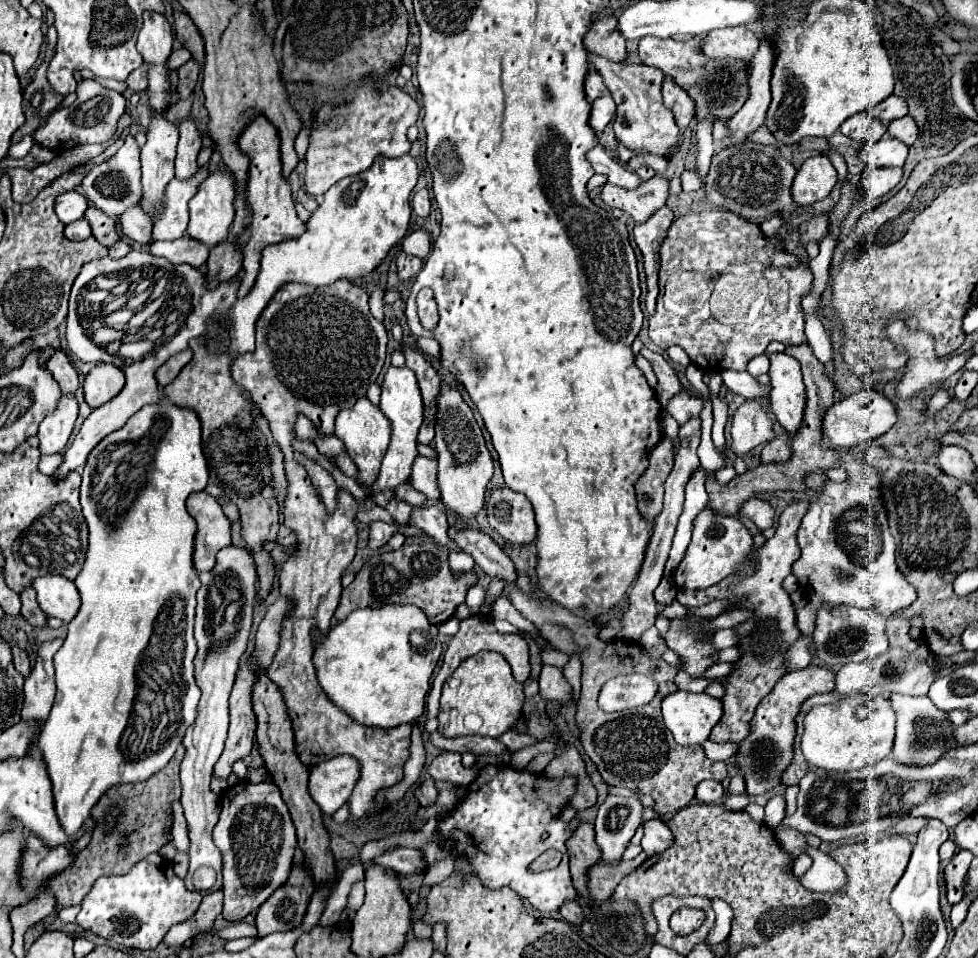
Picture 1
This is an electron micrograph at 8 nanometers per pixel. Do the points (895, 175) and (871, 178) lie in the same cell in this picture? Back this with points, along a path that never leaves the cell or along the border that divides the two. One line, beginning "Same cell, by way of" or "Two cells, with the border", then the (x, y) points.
Same cell, by way of (883, 180)

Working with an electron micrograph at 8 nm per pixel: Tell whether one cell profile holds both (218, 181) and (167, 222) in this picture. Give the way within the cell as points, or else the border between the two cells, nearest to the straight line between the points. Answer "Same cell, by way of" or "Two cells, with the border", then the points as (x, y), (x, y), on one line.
Two cells, with the border (186, 235), (189, 219), (189, 202), (197, 194), (203, 182), (211, 173)

